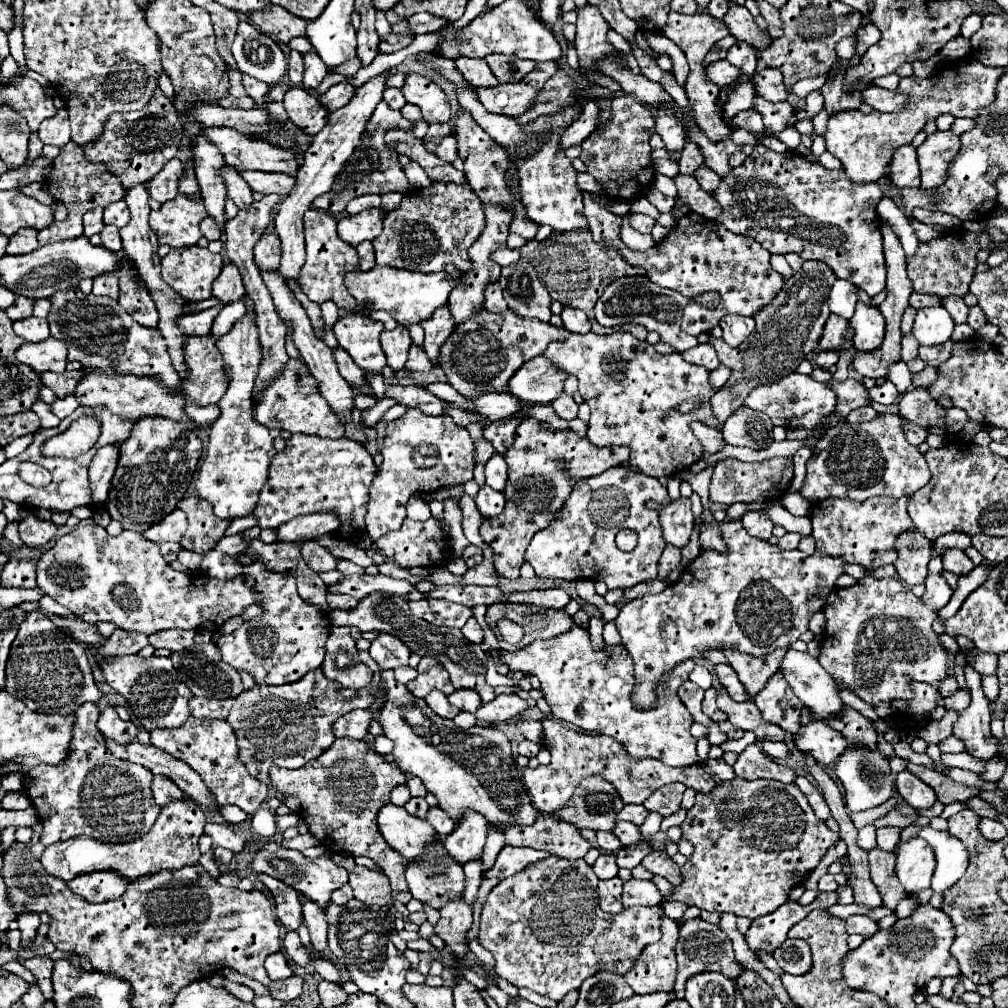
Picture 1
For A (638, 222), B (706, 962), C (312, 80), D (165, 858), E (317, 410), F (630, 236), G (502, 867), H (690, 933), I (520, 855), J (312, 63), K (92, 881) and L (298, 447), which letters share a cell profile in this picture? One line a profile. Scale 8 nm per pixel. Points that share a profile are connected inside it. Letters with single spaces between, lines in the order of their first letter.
A
B H
C J
D
E
F
G I
K
L

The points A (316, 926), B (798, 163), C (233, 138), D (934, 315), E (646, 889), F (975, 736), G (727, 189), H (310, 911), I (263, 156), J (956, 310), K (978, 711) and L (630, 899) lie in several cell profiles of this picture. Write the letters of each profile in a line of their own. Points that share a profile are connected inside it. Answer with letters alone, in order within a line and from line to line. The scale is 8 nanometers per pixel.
A H
B G
C I
D
E L
F K
J

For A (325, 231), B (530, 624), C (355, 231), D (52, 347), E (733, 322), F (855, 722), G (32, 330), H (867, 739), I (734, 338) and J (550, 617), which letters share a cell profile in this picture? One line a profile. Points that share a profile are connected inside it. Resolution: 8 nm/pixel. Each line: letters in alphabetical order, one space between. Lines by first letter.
A
B J
C
D
E I
F H
G

